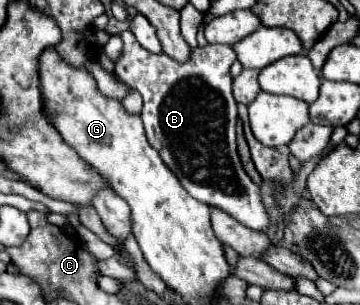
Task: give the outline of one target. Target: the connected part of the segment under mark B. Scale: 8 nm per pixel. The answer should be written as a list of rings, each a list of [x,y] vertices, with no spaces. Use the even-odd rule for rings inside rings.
[[[123,31],[121,39],[125,47],[123,57],[115,63],[115,73],[143,97],[141,119],[149,145],[161,155],[191,197],[229,213],[253,231],[267,233],[271,221],[261,191],[249,179],[237,155],[237,115],[229,75],[229,67],[237,59],[235,51],[229,45],[205,45],[193,49],[189,63],[177,63],[165,53],[155,55],[143,49],[131,31]]]

